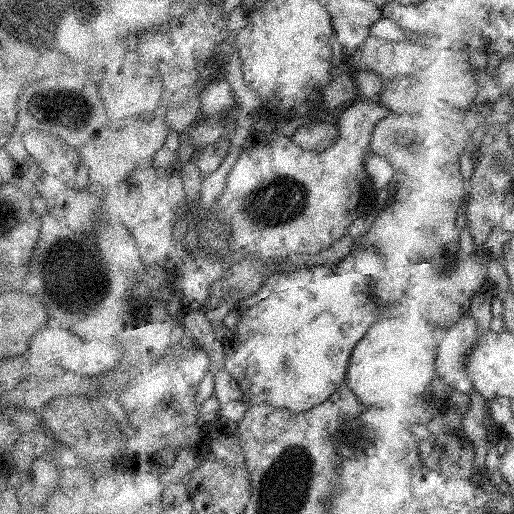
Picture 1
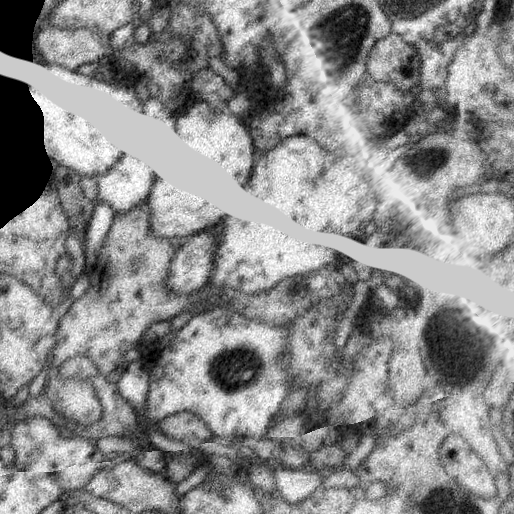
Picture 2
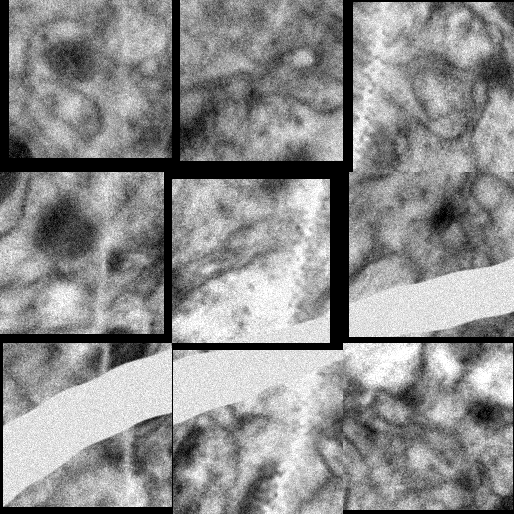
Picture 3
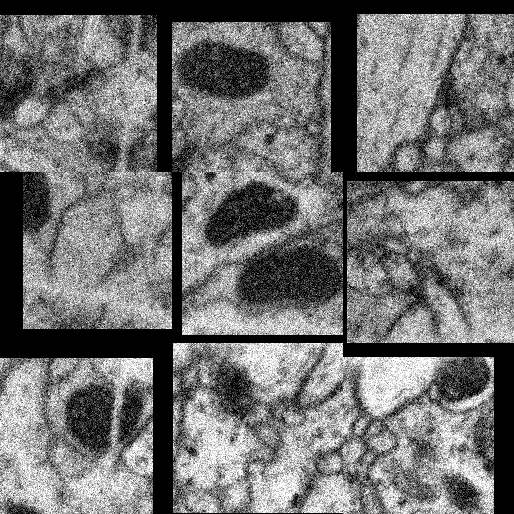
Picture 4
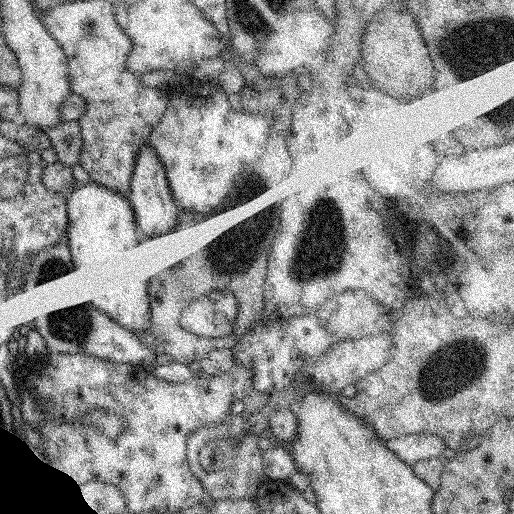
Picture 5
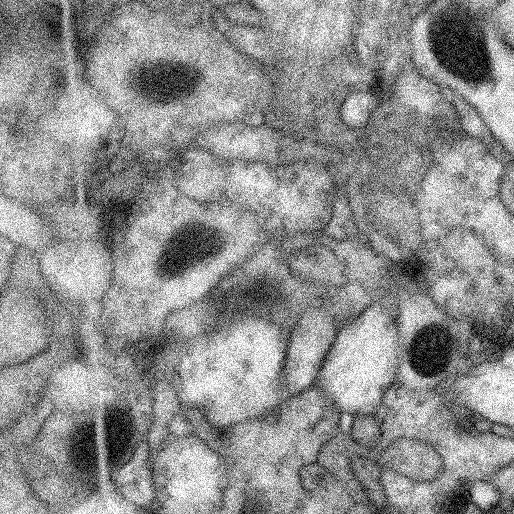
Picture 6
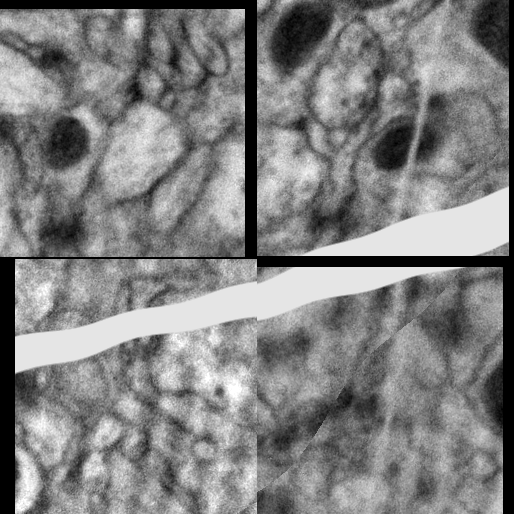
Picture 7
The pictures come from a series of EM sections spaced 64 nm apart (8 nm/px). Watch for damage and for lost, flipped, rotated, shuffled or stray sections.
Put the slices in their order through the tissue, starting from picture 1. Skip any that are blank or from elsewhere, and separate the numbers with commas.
1, 2, 3, 7, 6, 5, 4

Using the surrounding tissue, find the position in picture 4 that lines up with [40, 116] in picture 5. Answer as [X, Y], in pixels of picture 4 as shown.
[345, 498]

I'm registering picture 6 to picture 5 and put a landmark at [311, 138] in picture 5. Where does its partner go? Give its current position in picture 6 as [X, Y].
[139, 312]

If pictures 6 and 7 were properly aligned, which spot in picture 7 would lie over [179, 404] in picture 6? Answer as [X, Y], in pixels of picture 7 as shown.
[329, 159]

